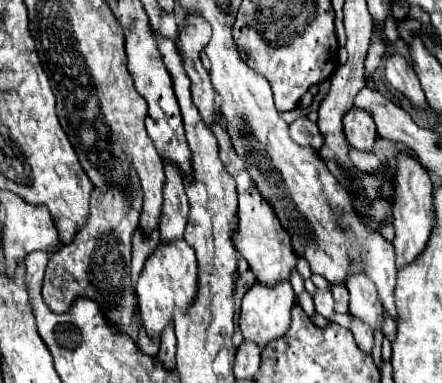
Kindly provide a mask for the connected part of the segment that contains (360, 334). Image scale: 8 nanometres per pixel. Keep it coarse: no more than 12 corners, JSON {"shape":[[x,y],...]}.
{"shape":[[352,321],[352,331],[356,345],[362,353],[372,355],[374,331],[368,325]]}

